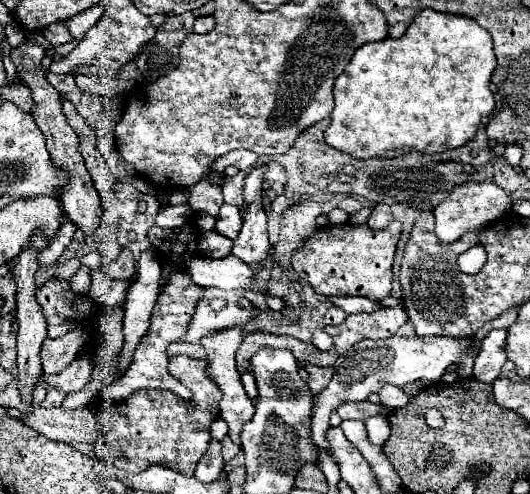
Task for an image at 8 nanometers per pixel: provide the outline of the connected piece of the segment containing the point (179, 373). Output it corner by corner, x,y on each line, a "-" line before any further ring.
173,356
169,358
167,372
193,392
194,405
183,404
169,390
137,390
121,402
121,410
117,410
117,402
97,398
89,406
99,426
95,438
89,442
93,458
101,462
113,458
117,468
129,472
139,473
148,466
163,464
185,476
193,476
197,462
209,448
209,428
219,417
221,390
207,374
207,360

